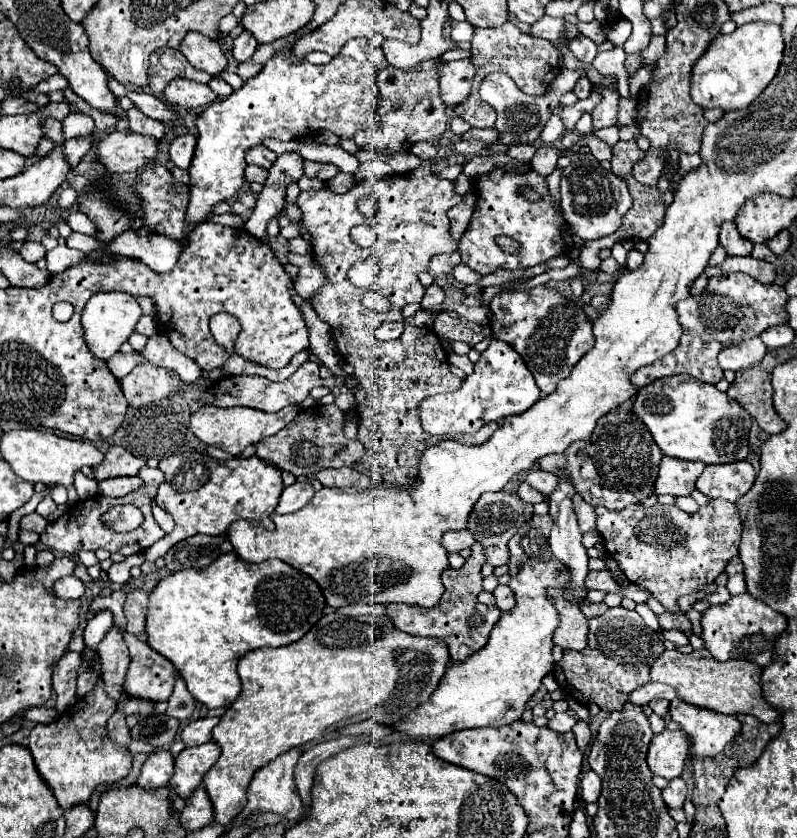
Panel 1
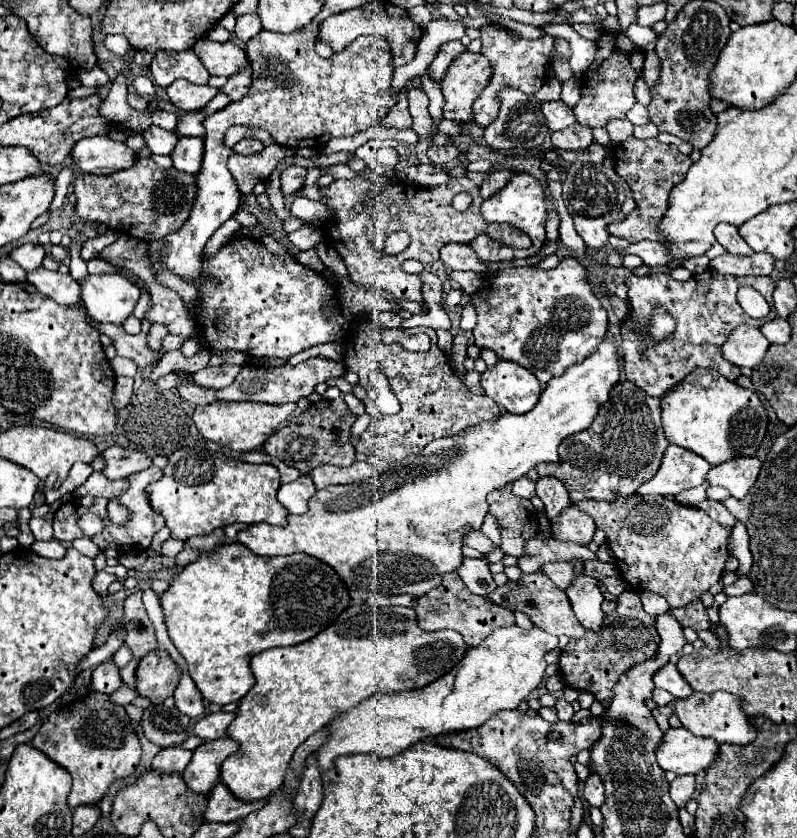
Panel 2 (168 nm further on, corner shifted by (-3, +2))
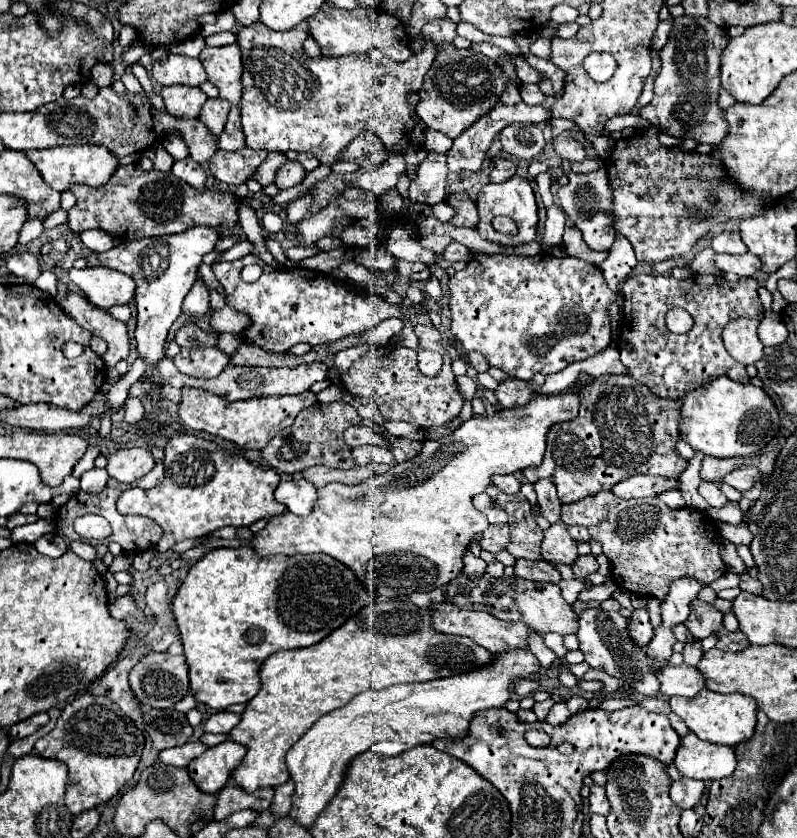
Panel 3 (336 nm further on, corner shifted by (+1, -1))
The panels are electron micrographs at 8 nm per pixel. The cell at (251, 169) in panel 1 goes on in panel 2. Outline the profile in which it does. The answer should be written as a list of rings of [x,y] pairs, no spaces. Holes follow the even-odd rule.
[[[275,143],[275,145],[265,147],[263,153],[255,153],[255,155],[245,157],[245,155],[235,153],[231,155],[231,161],[227,167],[233,173],[233,177],[237,179],[241,193],[247,195],[253,191],[257,183],[265,183],[285,157],[293,157],[293,155],[297,155],[297,149]]]

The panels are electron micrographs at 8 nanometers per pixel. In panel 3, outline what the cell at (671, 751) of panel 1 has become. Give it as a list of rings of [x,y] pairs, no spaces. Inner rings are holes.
[[[689,732],[687,736],[681,738],[673,764],[687,778],[719,780],[733,774],[737,760],[733,746],[711,744],[699,740],[693,732]]]

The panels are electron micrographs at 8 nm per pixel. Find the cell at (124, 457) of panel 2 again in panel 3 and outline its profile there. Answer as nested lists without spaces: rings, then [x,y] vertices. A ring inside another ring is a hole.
[[[129,448],[129,450],[117,450],[107,456],[107,472],[111,478],[131,484],[139,478],[143,478],[153,466],[155,460],[149,450],[145,448]]]

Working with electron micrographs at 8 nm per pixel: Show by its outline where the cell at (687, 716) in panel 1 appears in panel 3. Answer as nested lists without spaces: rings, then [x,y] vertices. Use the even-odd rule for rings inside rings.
[[[711,690],[699,692],[695,698],[671,698],[671,710],[695,732],[699,738],[715,744],[735,746],[753,736],[757,724],[757,702],[745,694],[719,694]]]

